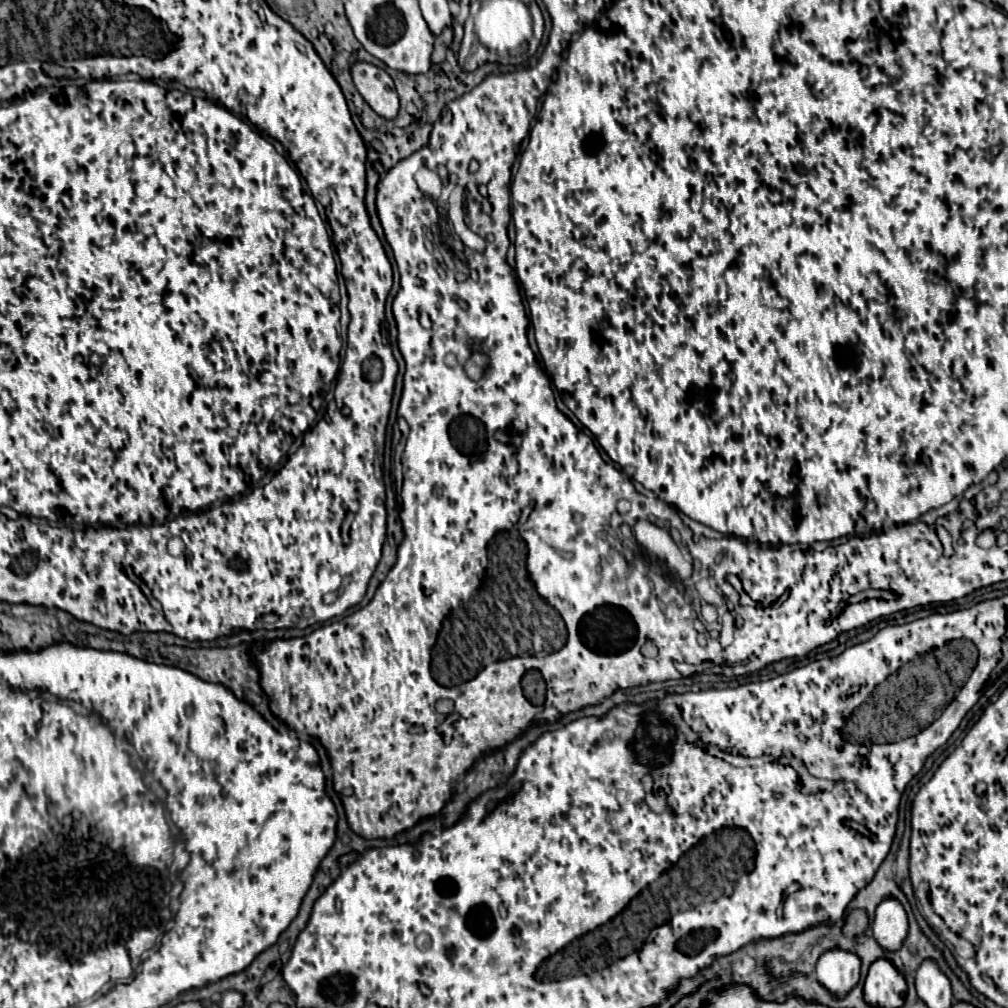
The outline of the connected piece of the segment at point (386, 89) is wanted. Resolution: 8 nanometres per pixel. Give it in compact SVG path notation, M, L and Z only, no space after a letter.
M356 62L352 66L352 80L356 90L378 116L386 120L394 120L398 116L398 94L386 70L368 62Z

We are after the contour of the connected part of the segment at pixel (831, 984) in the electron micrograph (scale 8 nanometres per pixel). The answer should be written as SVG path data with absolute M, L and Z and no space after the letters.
M830 950L818 960L816 978L836 998L844 998L860 980L860 960L852 952Z

